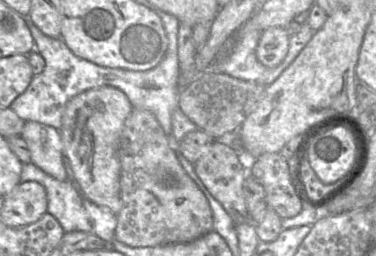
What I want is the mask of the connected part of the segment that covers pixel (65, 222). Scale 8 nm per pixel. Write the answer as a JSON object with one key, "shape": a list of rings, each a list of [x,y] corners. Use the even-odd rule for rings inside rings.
{"shape":[[[33,163],[23,164],[21,182],[36,181],[46,190],[47,213],[53,215],[64,233],[72,231],[93,232],[90,216],[83,206],[84,197],[69,180],[60,181]]]}

